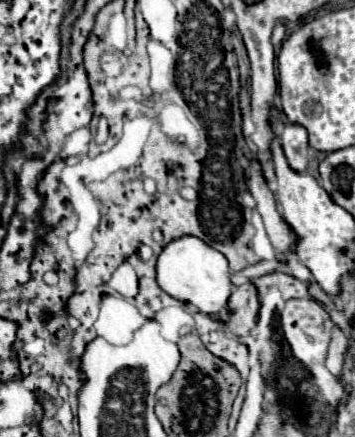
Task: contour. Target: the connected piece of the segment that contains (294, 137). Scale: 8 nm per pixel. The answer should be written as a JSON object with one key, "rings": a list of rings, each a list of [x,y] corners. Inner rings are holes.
{"rings":[[[287,124],[281,132],[281,148],[285,152],[285,158],[289,166],[295,172],[305,172],[307,170],[307,160],[309,160],[309,144],[307,144],[307,132],[301,126]]]}

